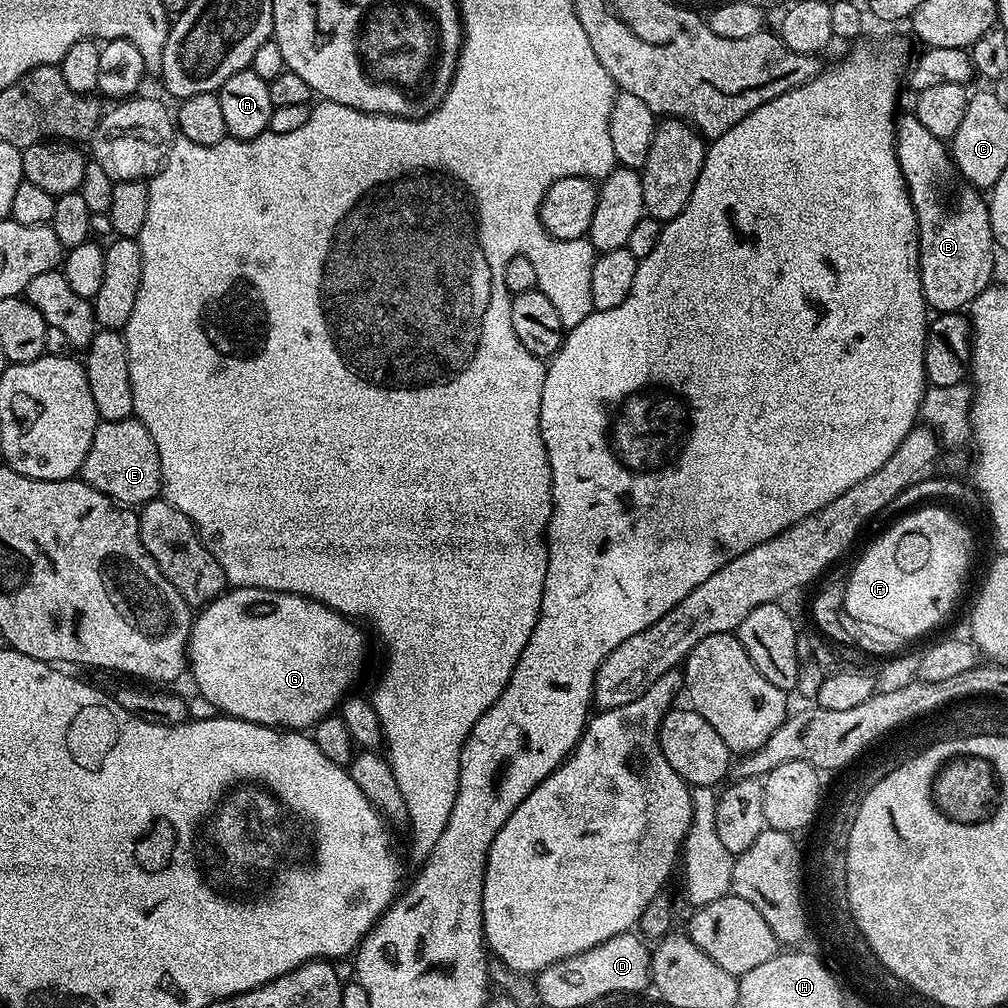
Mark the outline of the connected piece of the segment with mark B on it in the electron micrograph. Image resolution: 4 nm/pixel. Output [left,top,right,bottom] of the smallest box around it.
[895,114,996,313]

